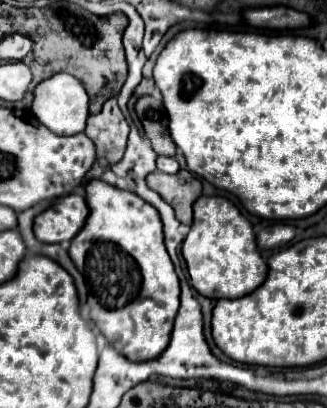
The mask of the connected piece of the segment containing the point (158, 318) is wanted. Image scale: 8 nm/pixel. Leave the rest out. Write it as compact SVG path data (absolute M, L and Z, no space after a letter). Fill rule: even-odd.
M103 180L85 186L89 216L79 234L71 240L69 256L77 270L89 280L91 320L107 340L129 360L157 358L169 344L175 314L179 310L179 278L163 244L163 224L159 212L133 192L119 190Z

